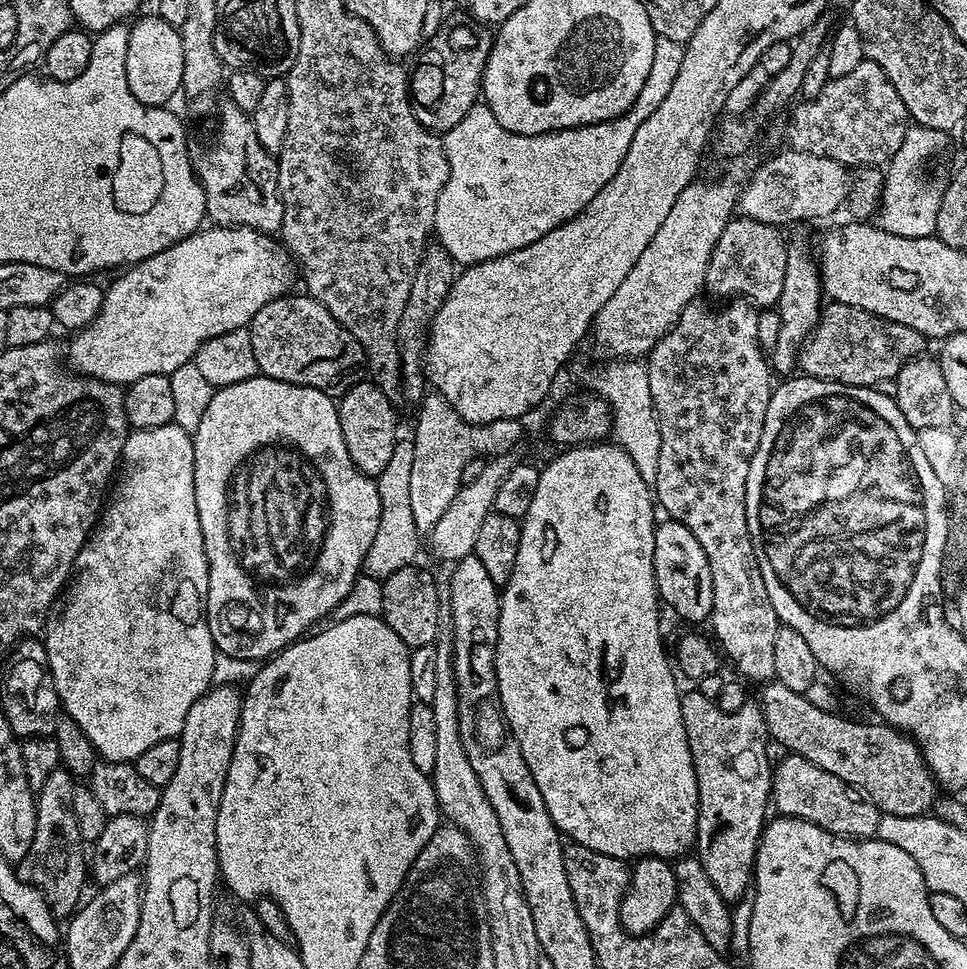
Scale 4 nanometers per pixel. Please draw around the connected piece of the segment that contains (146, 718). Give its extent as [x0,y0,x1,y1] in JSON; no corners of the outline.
[42,423,218,762]

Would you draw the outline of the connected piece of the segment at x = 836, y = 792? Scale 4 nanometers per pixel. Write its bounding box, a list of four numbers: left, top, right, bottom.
[771,754,882,840]

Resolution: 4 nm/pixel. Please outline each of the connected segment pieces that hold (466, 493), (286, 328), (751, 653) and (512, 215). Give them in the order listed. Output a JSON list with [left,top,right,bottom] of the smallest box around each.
[[430,454,513,562],[247,294,366,390],[646,298,782,682],[434,102,646,266]]

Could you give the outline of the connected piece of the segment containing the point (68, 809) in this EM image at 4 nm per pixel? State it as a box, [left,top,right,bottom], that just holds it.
[18,767,89,917]

